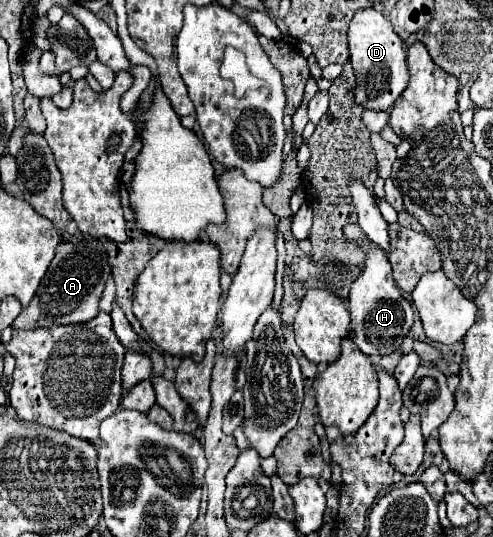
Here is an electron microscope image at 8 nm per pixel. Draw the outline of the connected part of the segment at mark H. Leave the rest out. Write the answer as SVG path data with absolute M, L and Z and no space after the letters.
M355 224L345 226L343 232L347 234L347 238L355 240L359 246L369 246L365 268L361 270L361 276L353 282L351 292L349 292L351 336L355 344L359 346L359 350L365 354L379 354L379 356L391 354L401 346L403 338L413 326L413 308L403 298L401 290L395 286L395 280L391 276L391 264L385 252L381 252L381 248L377 248L373 242L365 240L365 234Z

